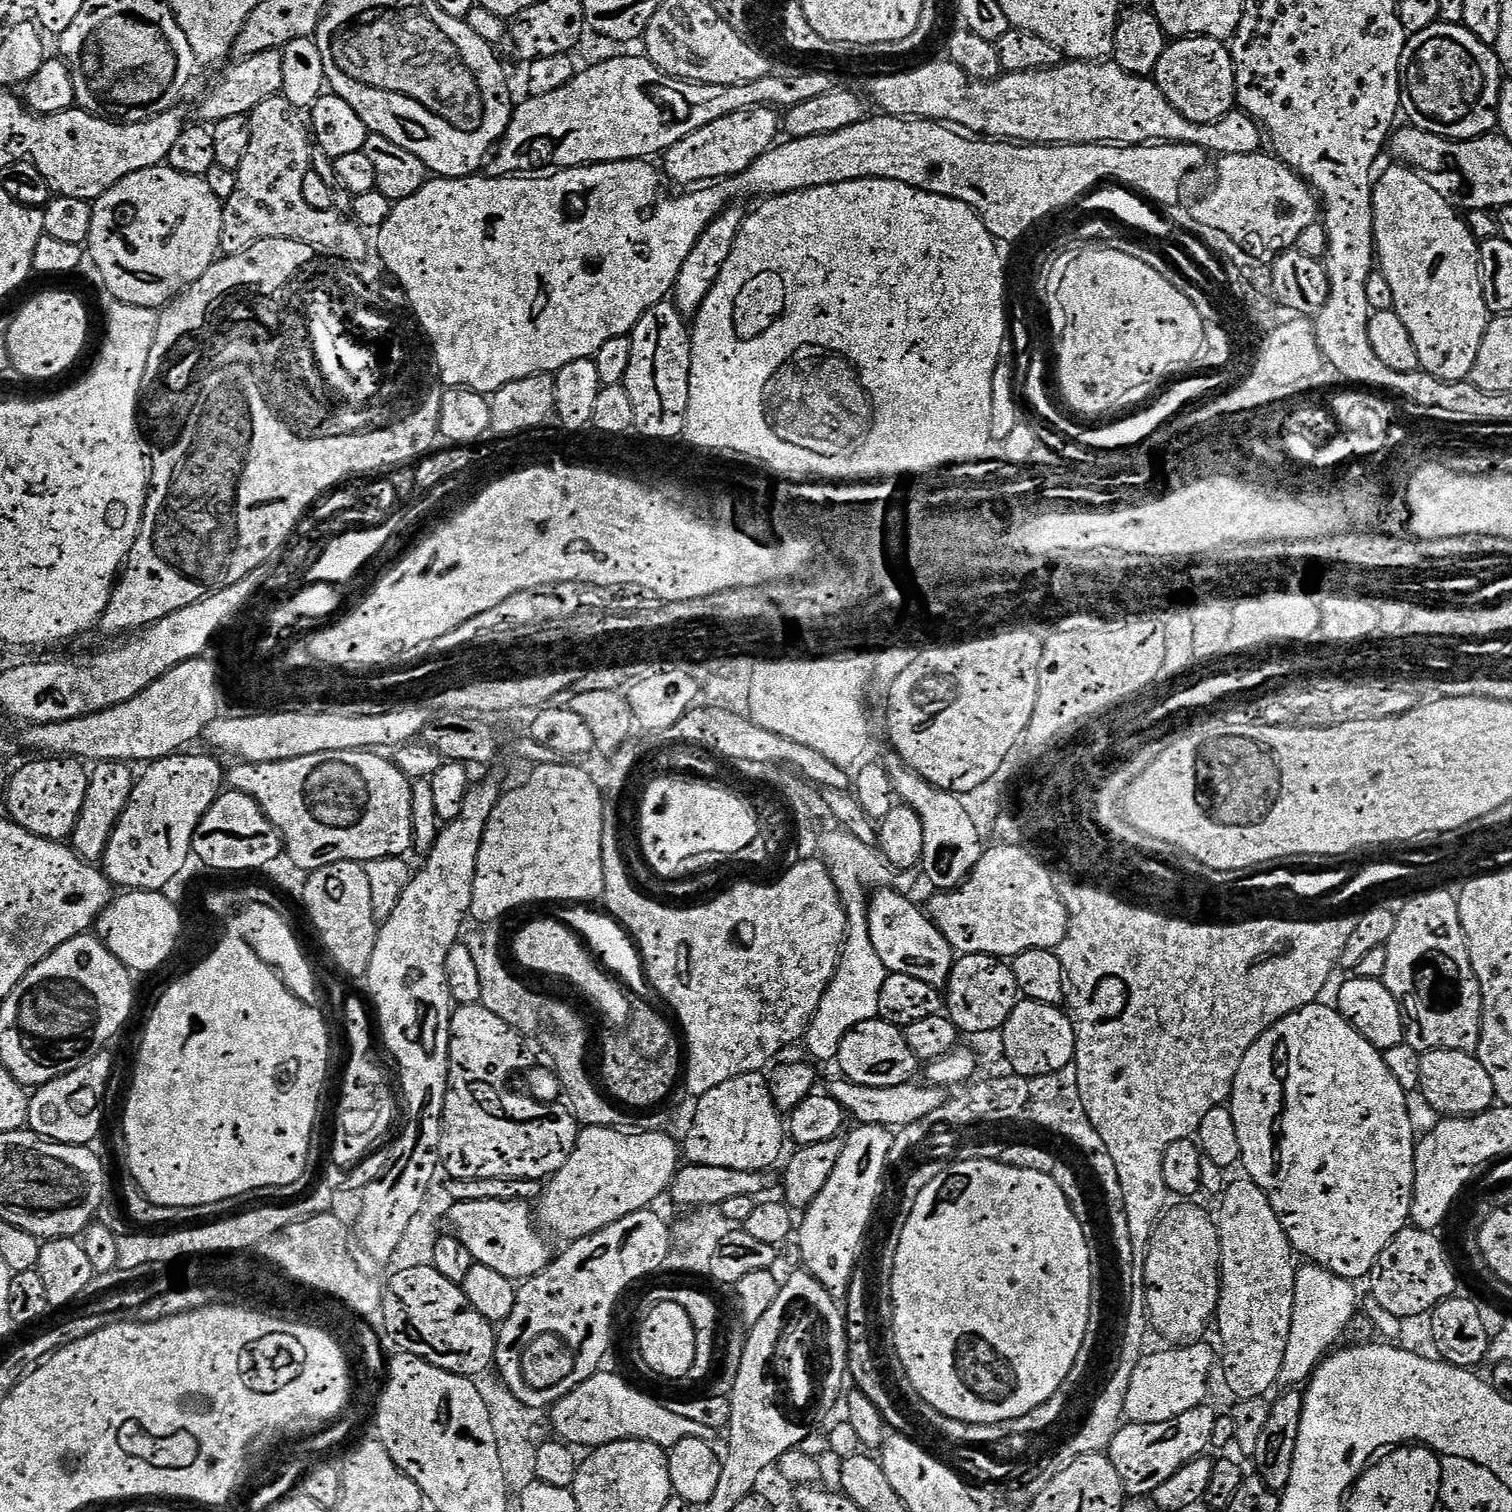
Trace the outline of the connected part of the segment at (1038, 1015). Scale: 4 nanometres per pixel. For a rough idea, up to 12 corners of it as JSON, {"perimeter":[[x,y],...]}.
{"perimeter":[[1021,998],[1004,1023],[1018,1076],[1049,1076],[1078,1056],[1063,1007]]}

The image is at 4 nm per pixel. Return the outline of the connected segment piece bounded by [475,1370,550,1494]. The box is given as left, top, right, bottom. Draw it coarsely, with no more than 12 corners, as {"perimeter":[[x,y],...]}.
{"perimeter":[[495,1371],[475,1381],[498,1434],[508,1487],[537,1483],[549,1417]]}

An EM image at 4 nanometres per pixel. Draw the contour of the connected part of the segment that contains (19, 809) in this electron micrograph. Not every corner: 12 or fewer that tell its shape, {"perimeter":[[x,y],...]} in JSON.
{"perimeter":[[42,758],[11,773],[7,815],[67,841],[86,802],[79,758]]}

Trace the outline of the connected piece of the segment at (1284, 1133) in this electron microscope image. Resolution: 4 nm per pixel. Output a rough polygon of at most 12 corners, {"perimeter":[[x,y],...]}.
{"perimeter":[[1308,1004],[1230,1097],[1295,1251],[1353,1282],[1412,1218],[1385,1053]]}

